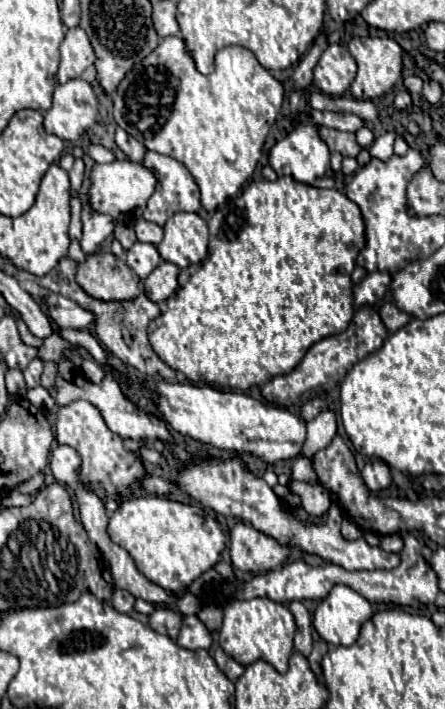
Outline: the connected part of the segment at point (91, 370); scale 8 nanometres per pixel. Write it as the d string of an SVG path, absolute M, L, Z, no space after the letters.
M89 358L81 362L81 372L85 374L87 380L91 380L91 382L95 382L95 384L99 384L99 382L103 380L103 376L105 376L101 364L97 364L95 360L89 360Z

